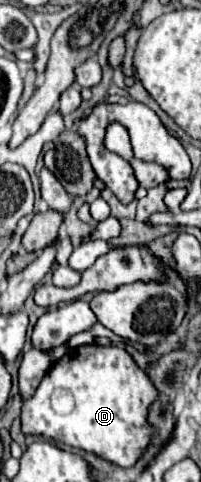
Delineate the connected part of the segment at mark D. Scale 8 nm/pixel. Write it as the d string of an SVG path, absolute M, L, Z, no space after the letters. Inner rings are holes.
M79 346L69 348L67 354L45 374L33 398L23 404L21 428L25 434L39 434L93 454L99 454L119 466L133 466L145 452L151 440L151 426L147 424L147 408L157 398L157 390L147 374L133 362L133 358L117 346Z

